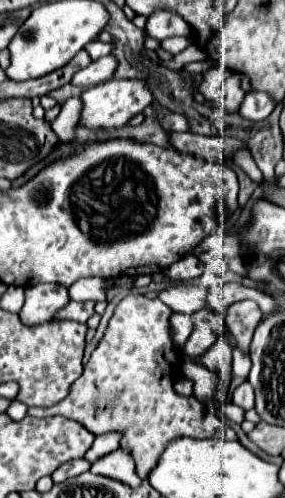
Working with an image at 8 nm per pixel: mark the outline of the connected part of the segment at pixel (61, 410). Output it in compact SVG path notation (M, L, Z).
M139 294L125 296L117 304L117 308L109 320L109 326L105 330L105 336L93 350L89 362L83 368L81 378L73 384L69 396L65 400L61 400L61 404L55 404L51 408L37 408L37 406L29 408L29 414L41 416L41 418L61 414L65 418L81 422L93 434L103 434L103 432L111 432L111 430L123 432L125 436L121 440L121 446L125 446L133 452L137 472L141 478L147 478L151 474L161 452L175 438L189 436L189 438L237 440L237 434L215 414L215 410L207 408L203 402L199 402L193 396L183 398L173 392L173 382L177 380L175 376L179 376L179 370L181 370L181 356L179 356L181 352L175 350L175 346L171 342L171 334L169 334L169 316L171 314L173 314L173 310L169 310L169 306L157 298L149 300Z

